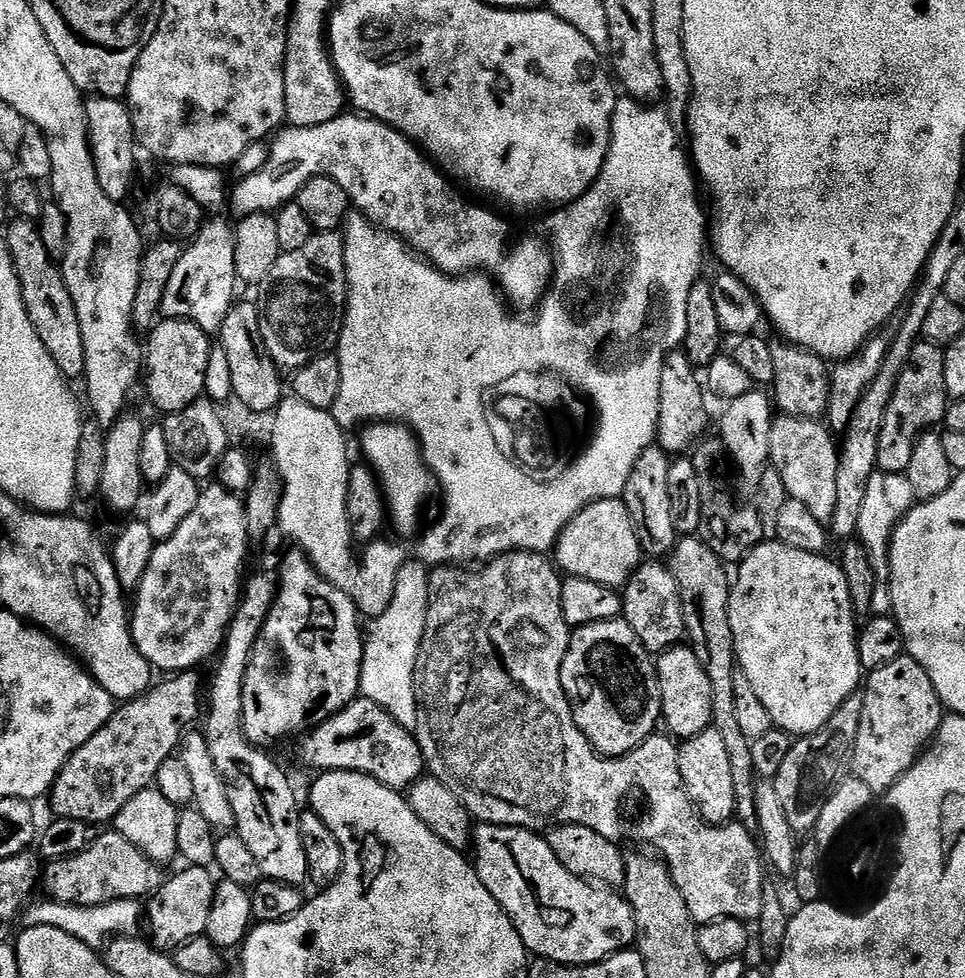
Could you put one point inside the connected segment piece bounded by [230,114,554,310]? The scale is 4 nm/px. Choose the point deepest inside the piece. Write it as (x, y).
(389, 180)

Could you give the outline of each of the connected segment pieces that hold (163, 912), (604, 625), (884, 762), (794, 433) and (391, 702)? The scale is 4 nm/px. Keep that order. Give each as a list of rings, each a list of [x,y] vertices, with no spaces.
[[[181,867],[181,872],[169,875],[157,892],[151,893],[148,904],[147,939],[158,951],[175,953],[186,942],[205,935],[210,922],[210,906],[214,902],[217,877],[209,869]]]
[[[623,618],[594,622],[575,629],[566,650],[566,658],[562,662],[560,677],[572,707],[574,722],[601,757],[623,758],[657,731],[662,720],[662,698],[654,656],[646,650],[646,646],[642,646],[638,634],[634,634],[632,627]]]
[[[907,654],[867,673],[862,695],[862,726],[858,726],[850,772],[855,779],[866,782],[872,793],[885,794],[915,766],[932,743],[946,709],[934,690],[934,682],[930,682],[930,674]]]
[[[777,415],[770,430],[771,467],[780,473],[791,499],[802,502],[814,518],[830,522],[834,518],[834,506],[838,503],[838,440],[823,423],[793,420]]]
[[[409,559],[398,570],[394,586],[394,598],[381,616],[367,625],[364,636],[364,661],[360,667],[360,691],[363,699],[374,702],[386,710],[404,728],[415,729],[418,722],[416,713],[416,682],[418,665],[421,663],[420,647],[428,625],[428,603],[430,602],[429,565],[419,559]]]

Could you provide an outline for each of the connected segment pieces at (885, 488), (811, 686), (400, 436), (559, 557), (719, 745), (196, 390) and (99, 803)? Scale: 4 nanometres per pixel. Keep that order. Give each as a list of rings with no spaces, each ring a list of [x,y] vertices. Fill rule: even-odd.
[[[876,471],[866,486],[866,499],[862,502],[862,518],[858,518],[858,540],[872,558],[876,585],[872,595],[872,612],[877,616],[886,616],[892,610],[892,590],[888,564],[888,553],[892,550],[892,535],[900,525],[905,514],[917,503],[914,486],[910,486],[907,475],[890,474]]]
[[[783,542],[757,543],[752,551],[739,561],[740,573],[735,573],[728,598],[730,630],[736,647],[736,663],[739,671],[750,678],[758,702],[770,710],[773,725],[779,731],[793,737],[809,736],[830,718],[846,702],[857,695],[862,684],[862,669],[858,658],[858,613],[852,607],[850,586],[839,563],[827,560],[818,552],[803,552]]]
[[[379,422],[369,423],[363,429],[364,456],[373,472],[380,477],[380,487],[386,497],[386,512],[396,523],[402,535],[408,536],[420,524],[420,515],[428,504],[428,499],[438,488],[438,481],[424,460],[424,452],[415,432],[405,424]]]
[[[599,500],[583,508],[562,530],[556,541],[554,560],[568,576],[586,578],[614,589],[627,584],[642,563],[642,549],[625,501]]]
[[[713,726],[702,734],[683,741],[679,745],[679,749],[678,766],[682,770],[684,789],[688,791],[688,796],[696,805],[696,810],[701,818],[708,824],[717,826],[729,823],[736,814],[736,795],[734,794],[734,777],[730,770],[730,753],[726,750],[726,742],[722,739],[722,734],[718,734],[718,730]]]
[[[161,319],[151,329],[148,344],[146,340],[146,380],[148,376],[148,396],[160,414],[171,414],[186,410],[194,401],[205,395],[206,370],[209,369],[214,340],[209,333],[203,332],[192,321]]]
[[[189,670],[179,673],[175,678],[164,678],[164,681],[157,683],[155,687],[137,696],[136,699],[121,703],[115,709],[106,726],[90,738],[62,766],[62,770],[56,775],[52,783],[50,797],[52,796],[53,813],[56,816],[66,818],[78,818],[78,822],[86,822],[97,826],[104,826],[107,822],[115,821],[116,815],[144,788],[149,787],[155,781],[158,769],[162,762],[173,759],[176,747],[184,736],[184,731],[202,716],[202,697],[206,692],[206,684],[200,681],[201,673],[196,670]]]

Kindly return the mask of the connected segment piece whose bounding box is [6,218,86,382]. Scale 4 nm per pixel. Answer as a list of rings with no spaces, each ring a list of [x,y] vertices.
[[[16,218],[8,226],[6,233],[8,249],[22,290],[26,314],[42,346],[50,350],[50,358],[54,358],[54,366],[58,366],[64,379],[69,382],[79,381],[86,366],[86,346],[82,338],[82,326],[78,326],[78,310],[74,310],[74,298],[70,298],[64,273],[58,267],[57,261],[50,258],[42,242],[40,225],[37,221]]]

